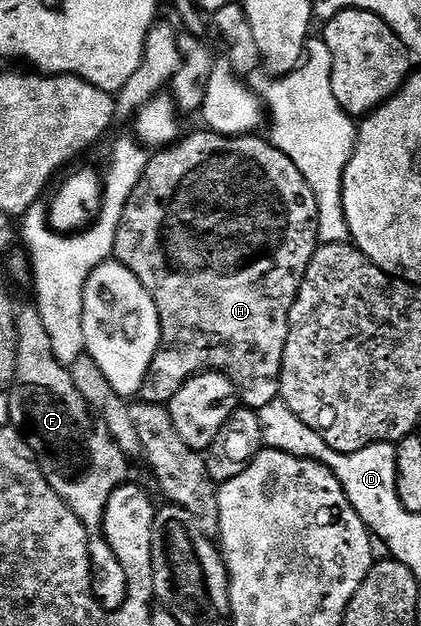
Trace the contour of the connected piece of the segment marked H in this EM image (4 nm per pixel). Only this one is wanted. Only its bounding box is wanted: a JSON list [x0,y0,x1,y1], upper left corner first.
[113,130,318,410]

